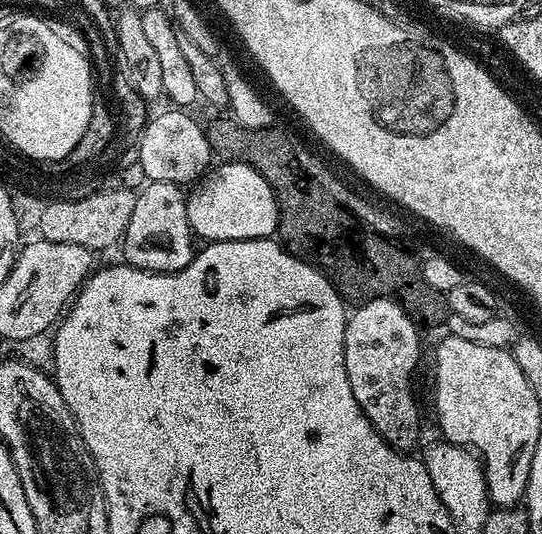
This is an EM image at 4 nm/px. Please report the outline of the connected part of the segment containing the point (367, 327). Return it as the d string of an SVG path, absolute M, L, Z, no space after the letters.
M375 299L374 301L366 301L358 304L357 309L348 314L345 322L345 379L353 392L353 399L359 403L361 412L367 415L368 421L375 427L375 431L379 431L379 435L383 435L383 439L392 449L399 449L402 451L412 450L412 445L416 443L417 436L421 433L421 413L417 410L417 401L413 398L413 372L417 369L418 363L423 357L423 348L421 349L421 337L417 334L419 330L418 322L414 321L405 309L393 299Z

